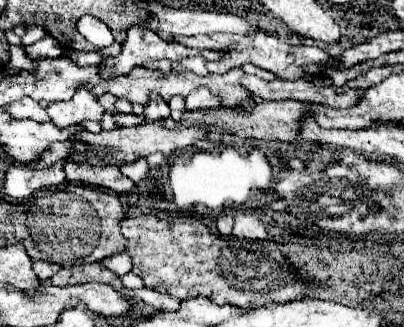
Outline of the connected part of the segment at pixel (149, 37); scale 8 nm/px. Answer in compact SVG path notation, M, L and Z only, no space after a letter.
M133 24L127 30L127 38L123 42L119 56L103 56L99 62L99 74L103 78L113 78L119 74L127 74L133 66L143 66L151 60L167 58L177 62L183 56L203 56L205 60L219 60L223 54L215 50L199 50L187 48L179 42L165 42L153 30L143 24Z

